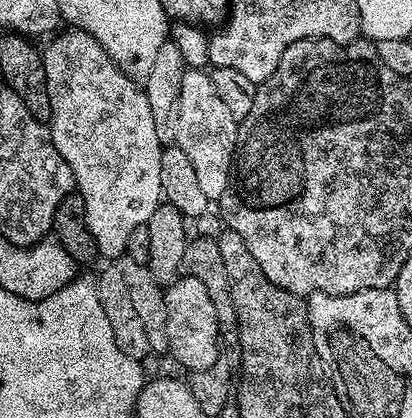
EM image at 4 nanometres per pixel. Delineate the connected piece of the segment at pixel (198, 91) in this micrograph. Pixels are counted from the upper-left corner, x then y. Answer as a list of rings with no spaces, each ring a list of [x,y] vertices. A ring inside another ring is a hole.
[[[186,68],[179,95],[179,131],[175,144],[181,148],[183,155],[187,155],[187,159],[191,159],[191,168],[195,170],[195,180],[199,182],[203,195],[207,195],[210,203],[220,202],[235,168],[239,122],[233,118],[231,111],[227,111],[227,103],[219,99],[219,91],[215,91],[215,83],[208,72]]]

